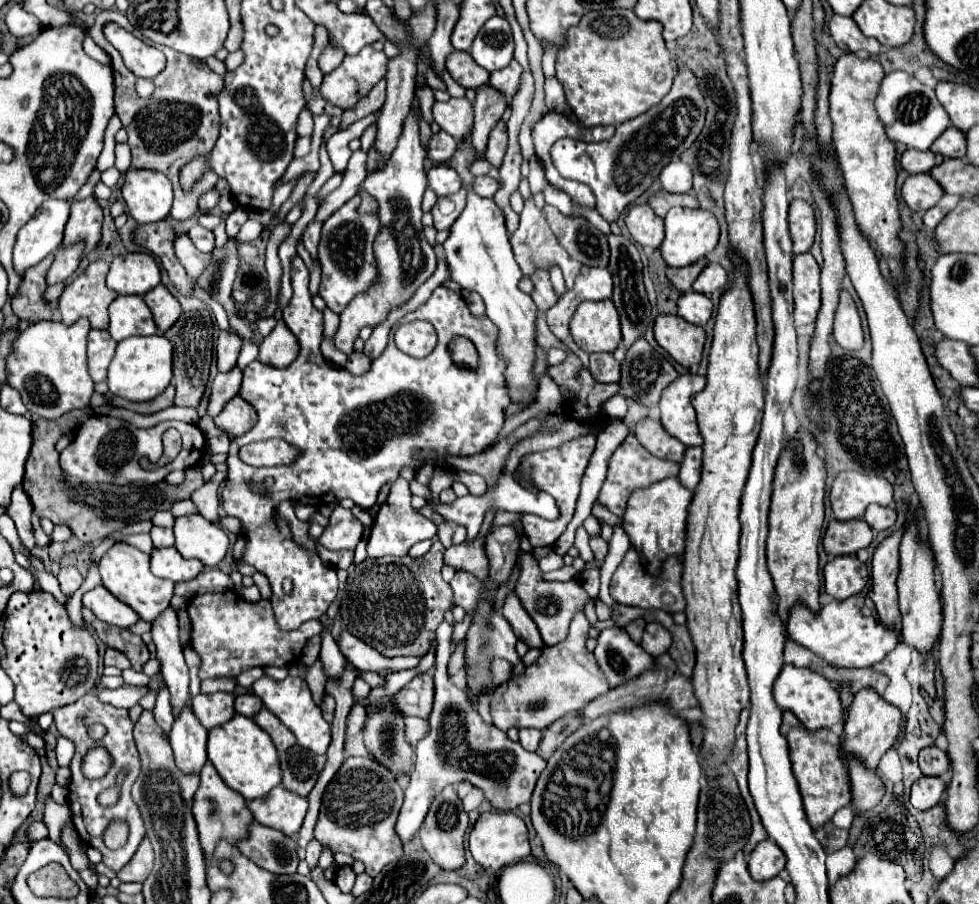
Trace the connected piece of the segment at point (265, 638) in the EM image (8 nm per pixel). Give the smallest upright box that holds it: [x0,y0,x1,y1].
[188,591,322,679]

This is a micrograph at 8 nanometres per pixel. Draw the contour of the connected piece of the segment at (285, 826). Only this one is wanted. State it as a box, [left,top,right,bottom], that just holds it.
[248,787,308,835]

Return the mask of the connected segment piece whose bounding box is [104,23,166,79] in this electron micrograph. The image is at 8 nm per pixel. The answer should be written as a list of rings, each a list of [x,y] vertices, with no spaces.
[[[116,23],[104,26],[104,35],[122,55],[126,67],[138,77],[152,79],[164,69],[164,53],[156,47],[150,47],[132,33],[126,31]]]

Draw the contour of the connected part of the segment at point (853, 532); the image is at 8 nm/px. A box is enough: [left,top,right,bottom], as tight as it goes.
[822,519,874,557]

